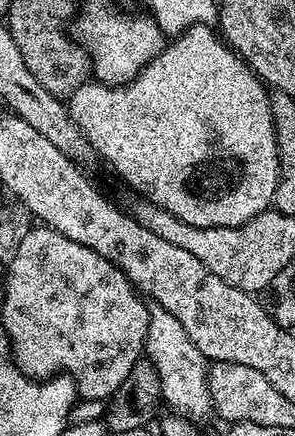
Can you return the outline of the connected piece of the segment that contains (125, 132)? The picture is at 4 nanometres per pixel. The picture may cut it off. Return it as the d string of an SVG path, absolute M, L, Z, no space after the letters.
M194 25L182 30L179 36L170 43L164 44L162 51L156 55L128 85L105 85L94 79L88 80L77 91L66 98L65 104L73 123L89 139L96 154L103 157L115 168L115 173L131 189L136 189L152 205L159 205L169 210L177 219L189 223L193 227L237 227L246 221L252 221L257 215L268 212L272 208L277 183L279 182L279 148L275 142L275 124L271 114L269 89L259 80L250 65L232 49L212 26Z

